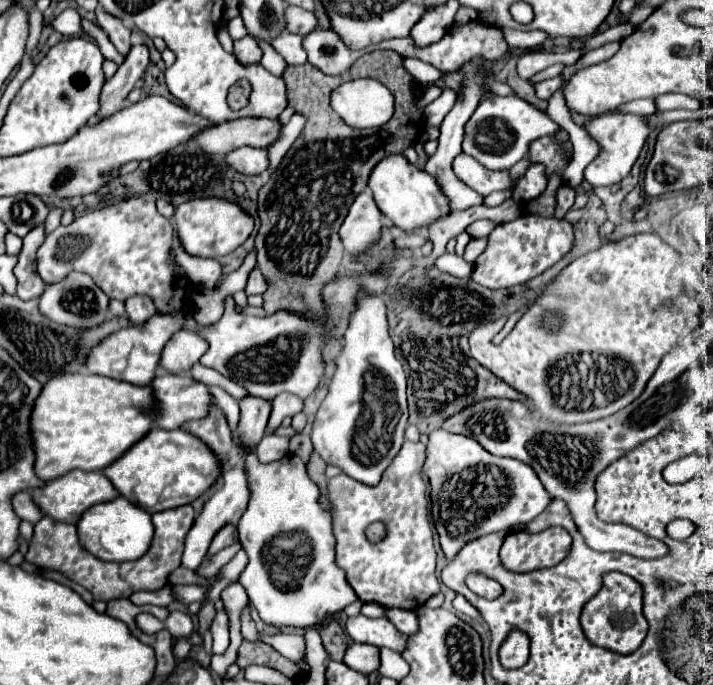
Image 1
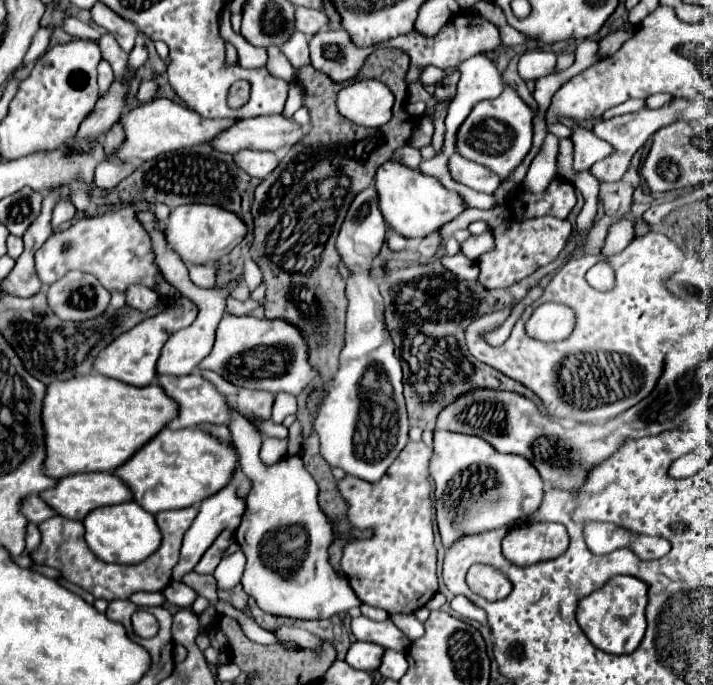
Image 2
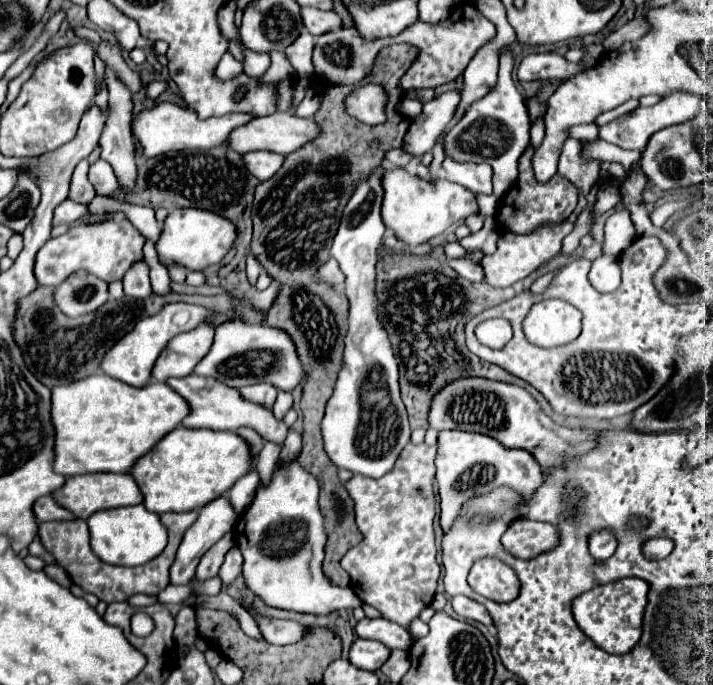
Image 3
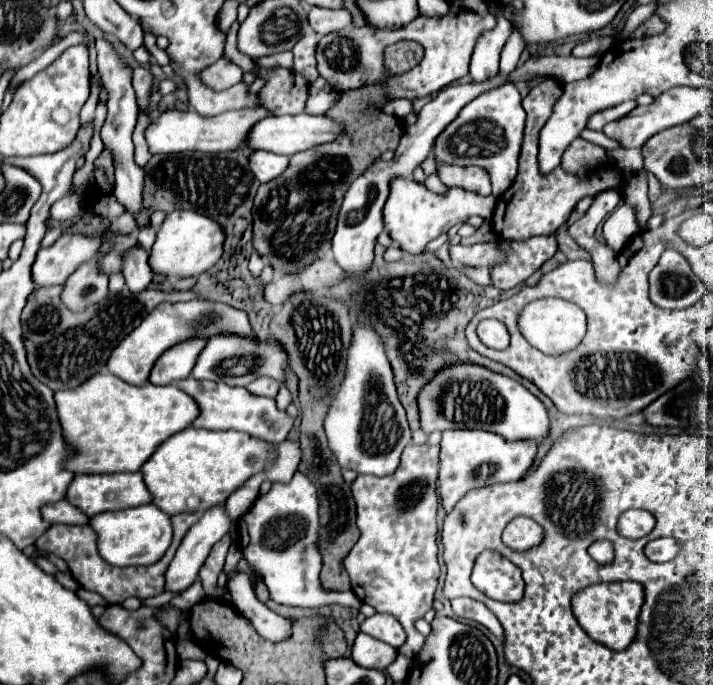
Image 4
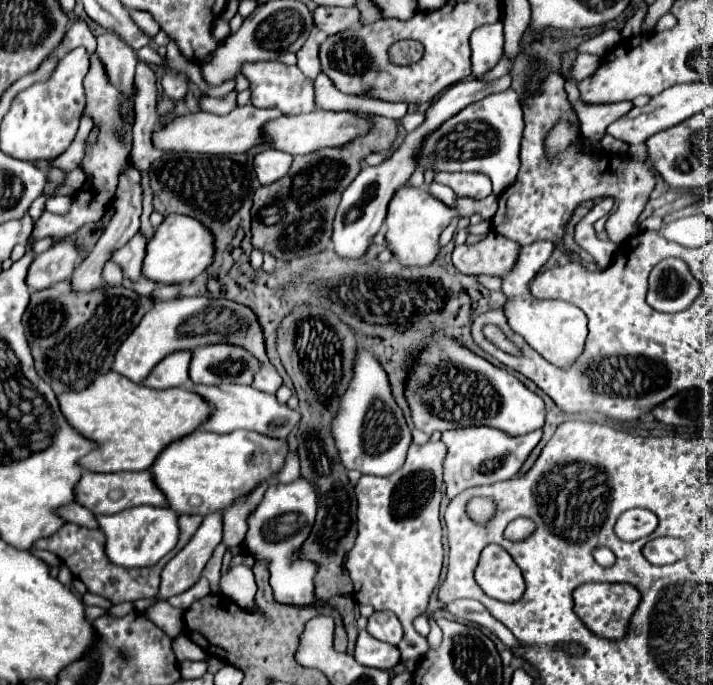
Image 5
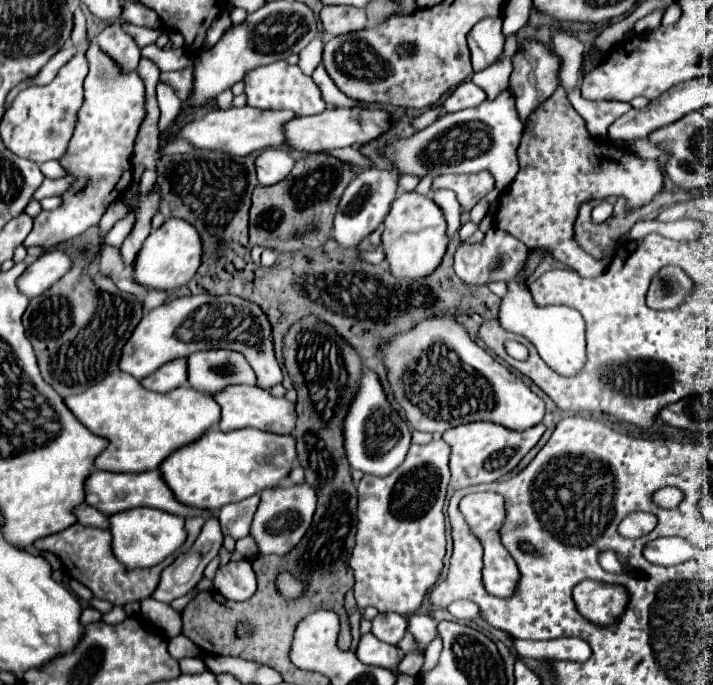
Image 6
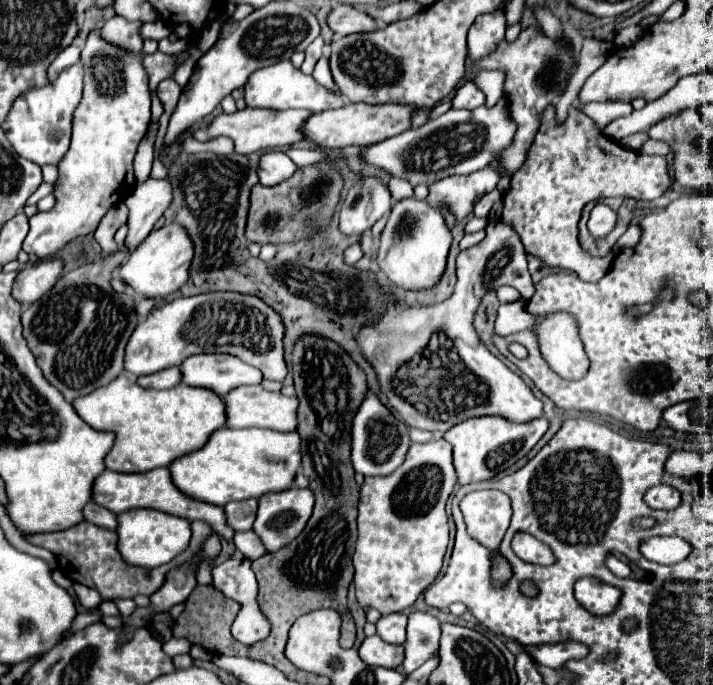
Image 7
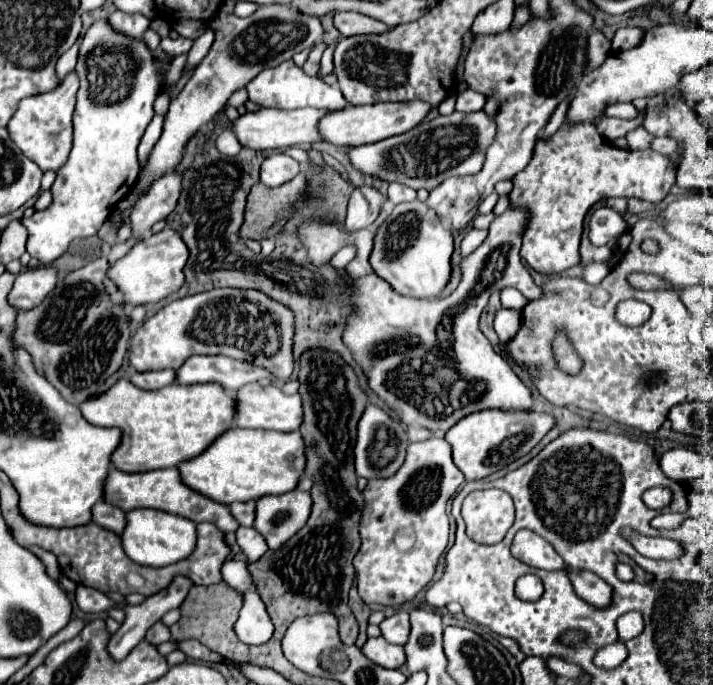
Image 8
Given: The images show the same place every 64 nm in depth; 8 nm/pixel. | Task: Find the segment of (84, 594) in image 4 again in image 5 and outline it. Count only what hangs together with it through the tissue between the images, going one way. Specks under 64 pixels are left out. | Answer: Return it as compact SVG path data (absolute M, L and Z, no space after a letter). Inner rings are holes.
M86 592L86 594L82 596L82 602L84 602L86 606L100 606L100 608L104 608L104 610L108 610L108 608L112 606L106 598L102 598L102 596L98 596L98 594L92 594L92 592Z

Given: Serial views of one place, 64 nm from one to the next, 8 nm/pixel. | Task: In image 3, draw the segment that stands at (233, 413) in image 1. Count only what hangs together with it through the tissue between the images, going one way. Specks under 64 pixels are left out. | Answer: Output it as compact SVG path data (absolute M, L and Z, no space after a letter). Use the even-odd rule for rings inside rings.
M238 428L236 434L244 436L244 440L248 440L248 444L252 444L252 456L258 456L258 452L260 452L260 448L264 444L262 436L256 434L256 432L252 432L252 428ZM292 460L286 466L280 466L272 472L268 484L260 482L256 496L250 506L240 514L240 520L234 528L236 544L244 556L244 582L266 606L300 612L300 614L332 614L336 610L350 610L362 606L362 600L352 592L350 586L342 588L328 580L322 570L324 546L328 534L324 532L324 518L318 508L318 480L312 478L298 460Z

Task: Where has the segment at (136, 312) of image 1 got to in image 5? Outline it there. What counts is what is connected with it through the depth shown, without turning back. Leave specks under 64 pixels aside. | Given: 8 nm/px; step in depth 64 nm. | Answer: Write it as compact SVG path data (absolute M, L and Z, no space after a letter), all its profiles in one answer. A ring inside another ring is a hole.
M136 234L126 246L116 250L112 254L112 260L122 268L124 276L132 282L138 282L144 278L142 274L142 262L146 256L146 238Z

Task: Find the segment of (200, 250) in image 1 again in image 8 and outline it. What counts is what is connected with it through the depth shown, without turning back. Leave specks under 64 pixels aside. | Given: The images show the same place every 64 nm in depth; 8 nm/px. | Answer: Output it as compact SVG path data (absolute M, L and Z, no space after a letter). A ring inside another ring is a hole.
M164 228L158 234L150 234L140 240L124 258L120 258L108 270L108 276L116 282L118 290L124 294L126 304L150 304L158 302L174 292L178 292L184 284L184 264L188 260L188 246L180 240L178 232L172 228Z

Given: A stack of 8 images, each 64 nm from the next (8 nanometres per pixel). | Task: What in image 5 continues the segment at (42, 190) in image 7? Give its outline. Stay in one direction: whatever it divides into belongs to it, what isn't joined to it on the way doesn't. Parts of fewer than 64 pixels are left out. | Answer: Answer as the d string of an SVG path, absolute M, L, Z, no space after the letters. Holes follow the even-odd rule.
M76 168L66 174L64 182L60 186L56 186L51 182L46 182L42 194L51 195L74 195L84 184L86 175L82 169Z

